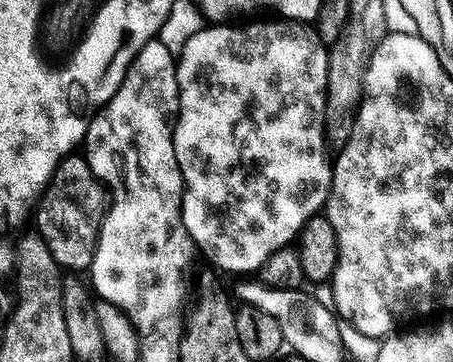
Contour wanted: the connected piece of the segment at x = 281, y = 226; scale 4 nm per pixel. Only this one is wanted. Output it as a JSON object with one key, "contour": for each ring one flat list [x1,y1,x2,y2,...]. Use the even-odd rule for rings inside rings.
{"contour":[[273,17,273,22,248,22,245,26,228,26,229,24,208,24,203,30,194,32,194,36,190,36,190,40,186,40,186,44,178,55,176,64,176,79,178,80,178,92,180,93,180,108,174,119,172,126,172,139,174,140,174,156,178,160,178,168,182,172,182,180,184,181,184,195,182,196,182,220,186,224,186,232,190,232,196,249,201,255,204,254,217,266,220,270,225,270,228,274,242,274,238,276,248,276,251,270,259,271,264,266,268,258,276,255,284,247,291,247,296,239,300,237,300,230,306,224,306,220,310,220,316,214,321,213,325,209,326,203,332,192,332,168,333,163,330,161,329,147,326,145,324,136,324,109,326,108,326,68,328,67,328,51,329,47,318,36,315,25,306,22,296,22,292,18]]}

